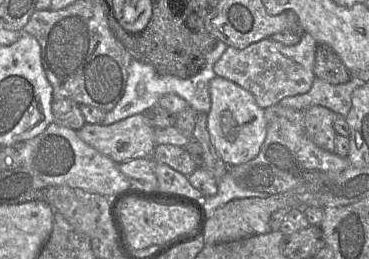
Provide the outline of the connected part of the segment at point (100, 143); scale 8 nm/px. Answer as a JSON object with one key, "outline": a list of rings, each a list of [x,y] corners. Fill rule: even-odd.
{"outline":[[[135,114],[110,125],[85,123],[77,130],[81,140],[116,164],[151,157],[155,128],[145,114]]]}

